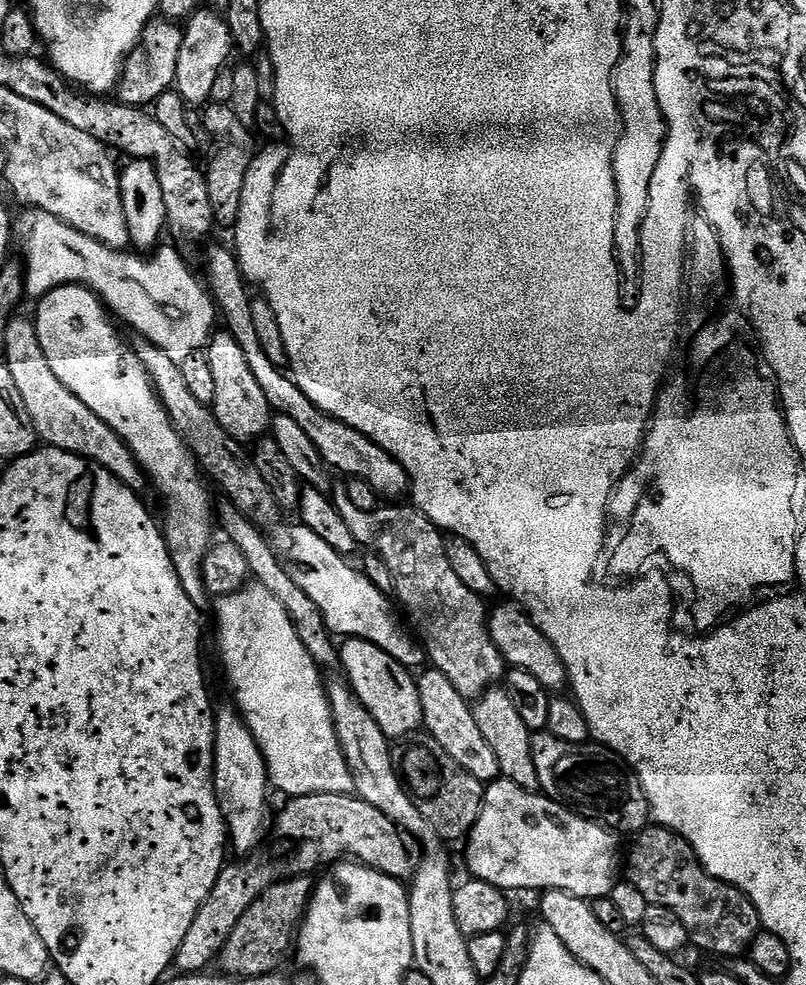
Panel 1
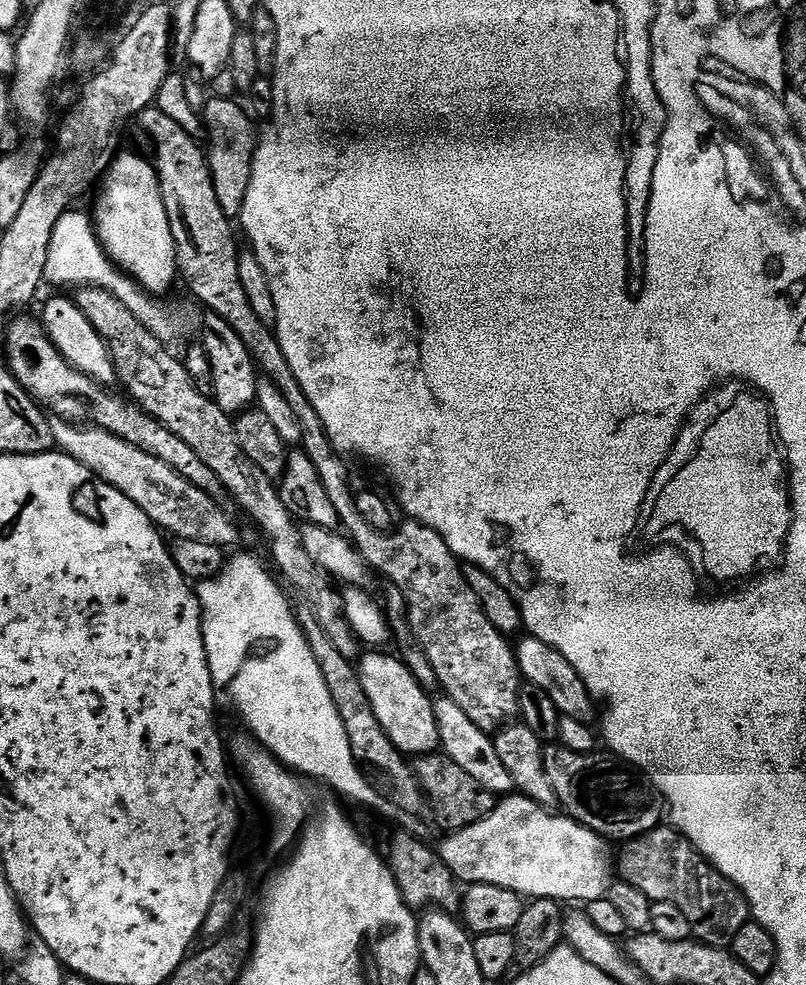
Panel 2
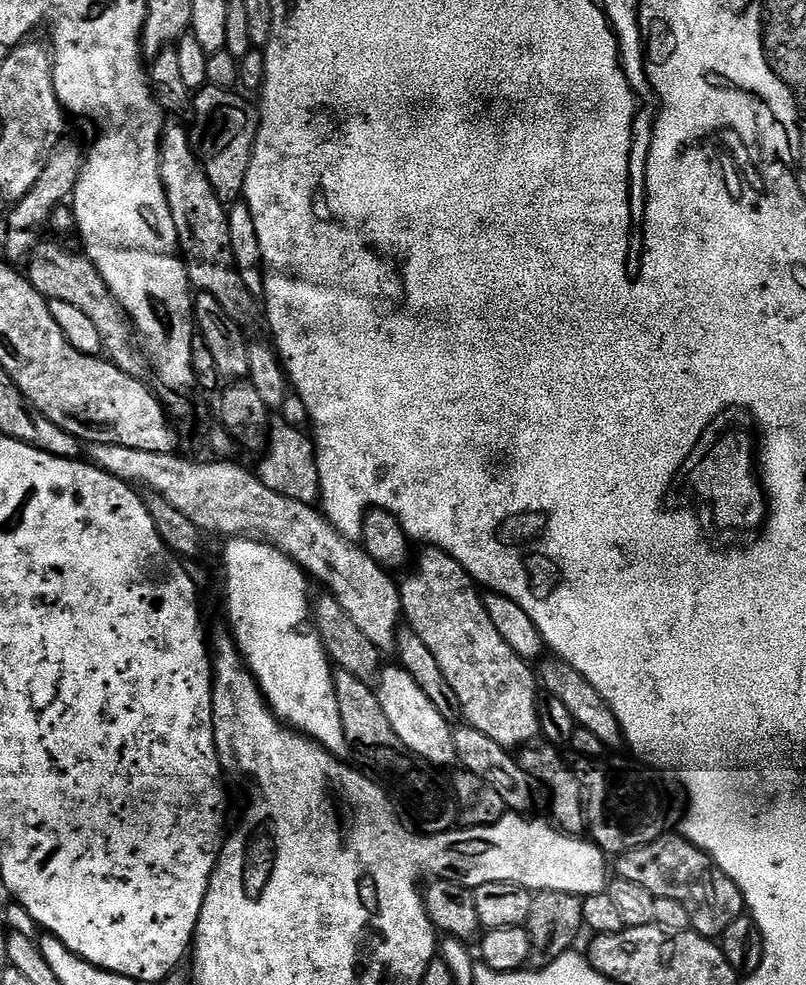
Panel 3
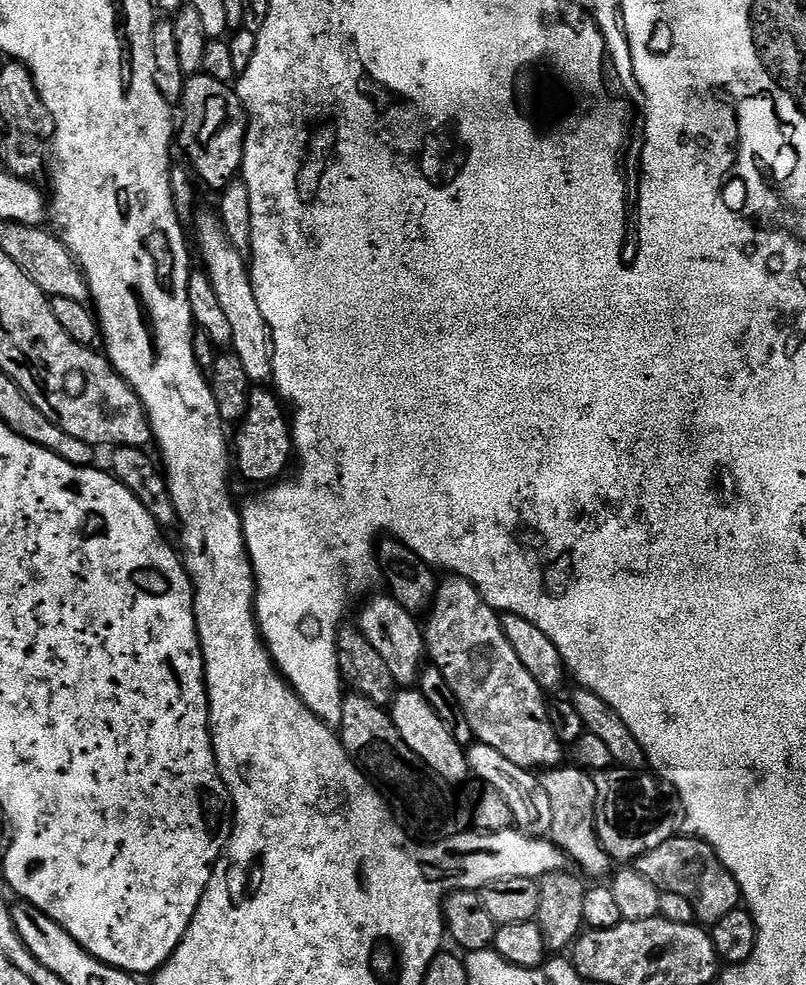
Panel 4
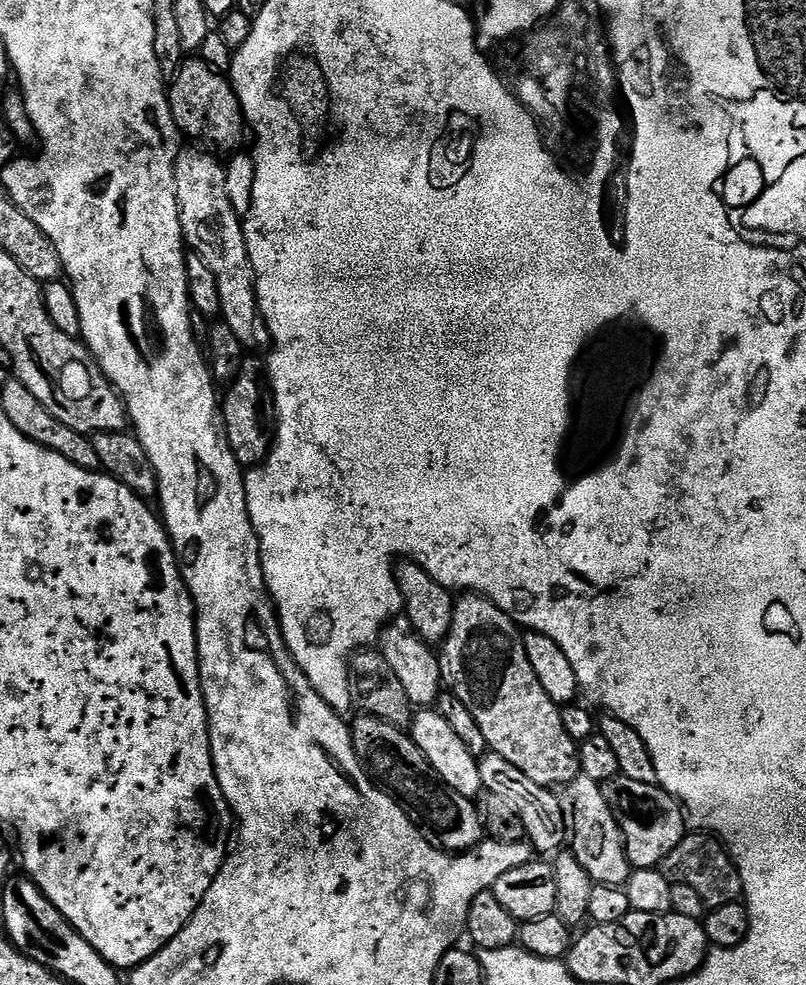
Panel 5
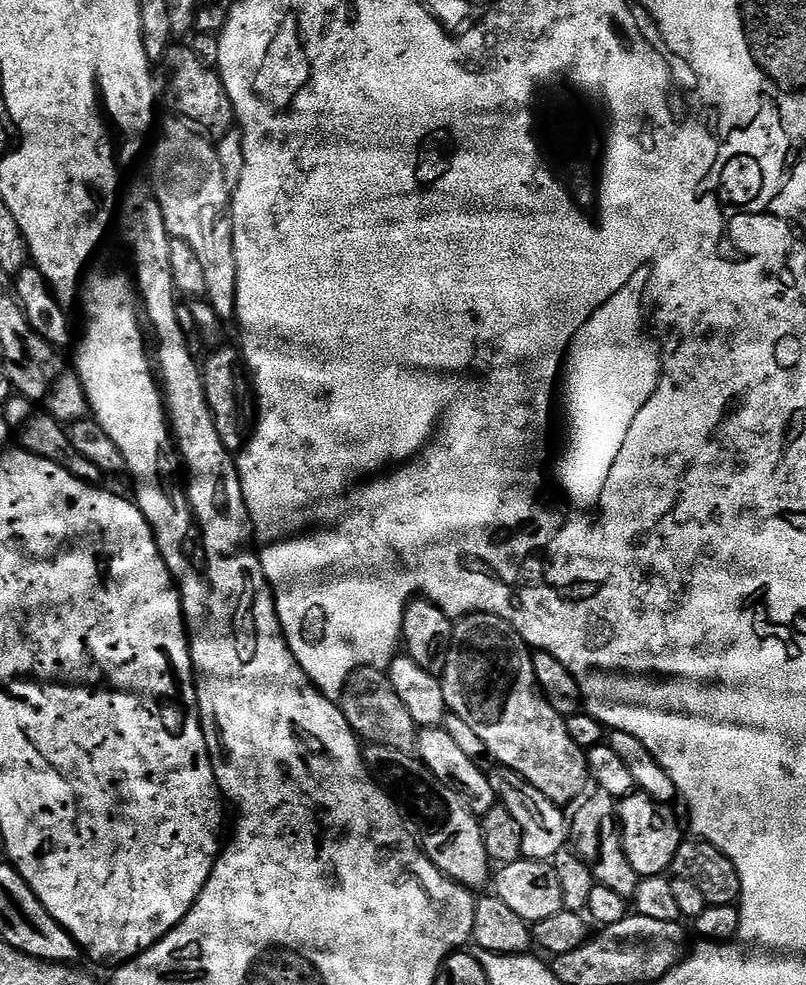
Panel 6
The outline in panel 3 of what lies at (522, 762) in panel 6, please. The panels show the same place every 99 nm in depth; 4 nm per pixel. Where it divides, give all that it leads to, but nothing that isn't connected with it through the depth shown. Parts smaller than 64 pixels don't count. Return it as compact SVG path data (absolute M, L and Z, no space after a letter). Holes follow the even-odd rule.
M425 547L424 552L415 561L414 567L407 573L408 577L399 581L400 606L407 627L414 629L418 638L426 642L430 654L434 654L442 674L446 674L446 682L450 682L454 694L458 694L458 702L467 727L486 734L498 746L509 750L519 750L533 743L532 739L540 736L538 726L538 676L530 669L529 661L524 660L510 646L506 646L506 638L498 634L494 622L490 622L490 614L484 605L484 596L472 576L450 554L441 548Z

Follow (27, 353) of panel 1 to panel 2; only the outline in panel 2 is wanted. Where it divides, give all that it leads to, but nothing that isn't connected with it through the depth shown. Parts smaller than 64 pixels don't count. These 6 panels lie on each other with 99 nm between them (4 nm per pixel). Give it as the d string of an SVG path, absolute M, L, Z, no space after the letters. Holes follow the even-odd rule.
M56 418L52 420L52 429L59 451L126 494L126 498L130 498L130 502L134 502L134 506L138 506L138 510L147 514L152 523L169 537L172 535L176 540L193 540L225 550L239 542L240 532L235 522L220 509L221 501L194 486L194 482L186 482L182 474L166 466L166 462L154 458L154 454L146 454L146 450L138 450L138 446L101 428L81 426Z

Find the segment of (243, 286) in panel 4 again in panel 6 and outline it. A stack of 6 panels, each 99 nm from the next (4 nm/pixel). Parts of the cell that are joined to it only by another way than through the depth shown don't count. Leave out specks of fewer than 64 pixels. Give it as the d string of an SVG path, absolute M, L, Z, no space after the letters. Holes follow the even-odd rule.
M173 115L173 120L161 123L160 137L152 148L151 187L156 200L160 203L164 225L172 240L181 240L193 247L194 254L202 261L202 270L206 270L207 300L214 306L220 317L228 318L237 311L236 287L238 286L238 266L234 254L234 230L232 229L232 192L222 174L222 162L218 162L218 150L213 137L203 131L199 124L187 120L185 116Z

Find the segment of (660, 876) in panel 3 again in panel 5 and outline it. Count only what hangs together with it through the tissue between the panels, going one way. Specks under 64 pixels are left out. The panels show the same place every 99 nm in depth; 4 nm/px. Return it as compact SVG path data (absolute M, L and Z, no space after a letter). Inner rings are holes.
M703 834L704 836L685 835L682 842L678 842L678 846L674 846L674 850L670 850L670 854L666 854L666 858L660 865L659 871L664 873L664 877L674 884L682 886L690 886L698 894L698 898L702 898L705 909L711 910L718 906L726 906L727 904L737 903L741 899L744 883L740 881L740 872L736 868L736 862L732 859L727 847L715 835Z

